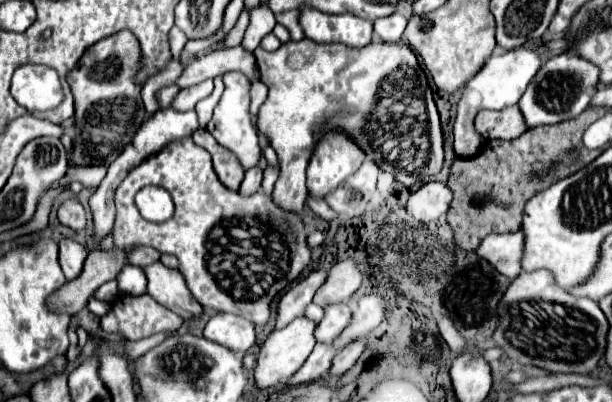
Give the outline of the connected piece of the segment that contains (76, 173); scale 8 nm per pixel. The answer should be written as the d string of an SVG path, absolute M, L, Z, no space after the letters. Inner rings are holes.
M82 166L82 168L69 168L66 175L58 182L55 182L49 189L58 186L69 185L72 180L82 182L86 188L96 188L106 176L106 166Z

